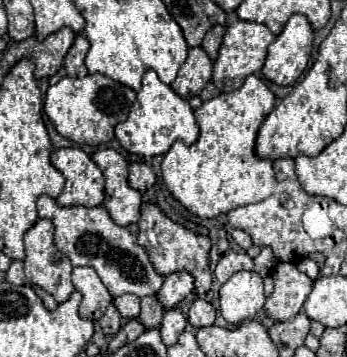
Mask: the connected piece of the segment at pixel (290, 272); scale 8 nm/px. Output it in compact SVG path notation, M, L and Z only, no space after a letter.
M280 262L272 272L272 280L274 292L270 298L266 298L264 310L276 322L290 322L308 298L312 280L290 262Z

